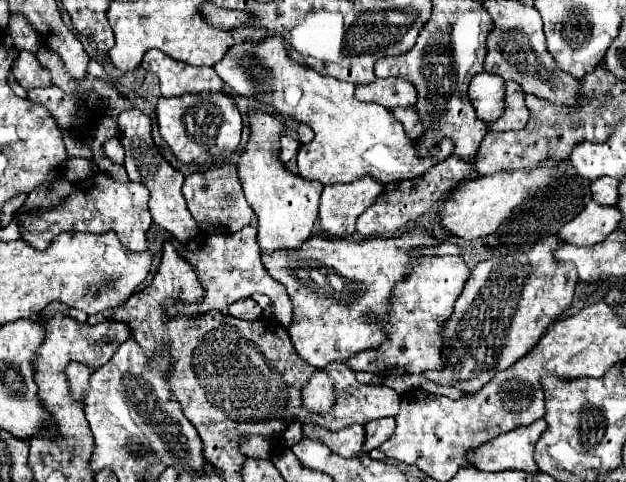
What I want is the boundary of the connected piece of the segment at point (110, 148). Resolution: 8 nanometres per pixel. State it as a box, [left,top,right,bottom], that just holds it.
[105,140,123,164]

